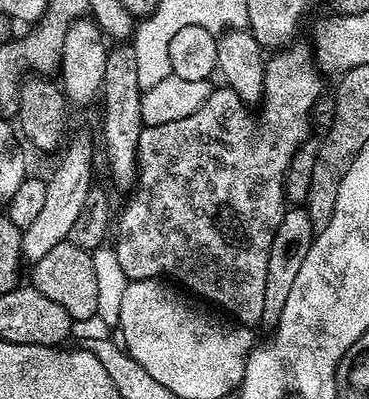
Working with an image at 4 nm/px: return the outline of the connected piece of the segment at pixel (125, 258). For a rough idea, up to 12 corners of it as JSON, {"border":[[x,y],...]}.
{"border":[[275,53],[143,126],[126,279],[173,280],[254,328],[286,172],[324,74]]}

